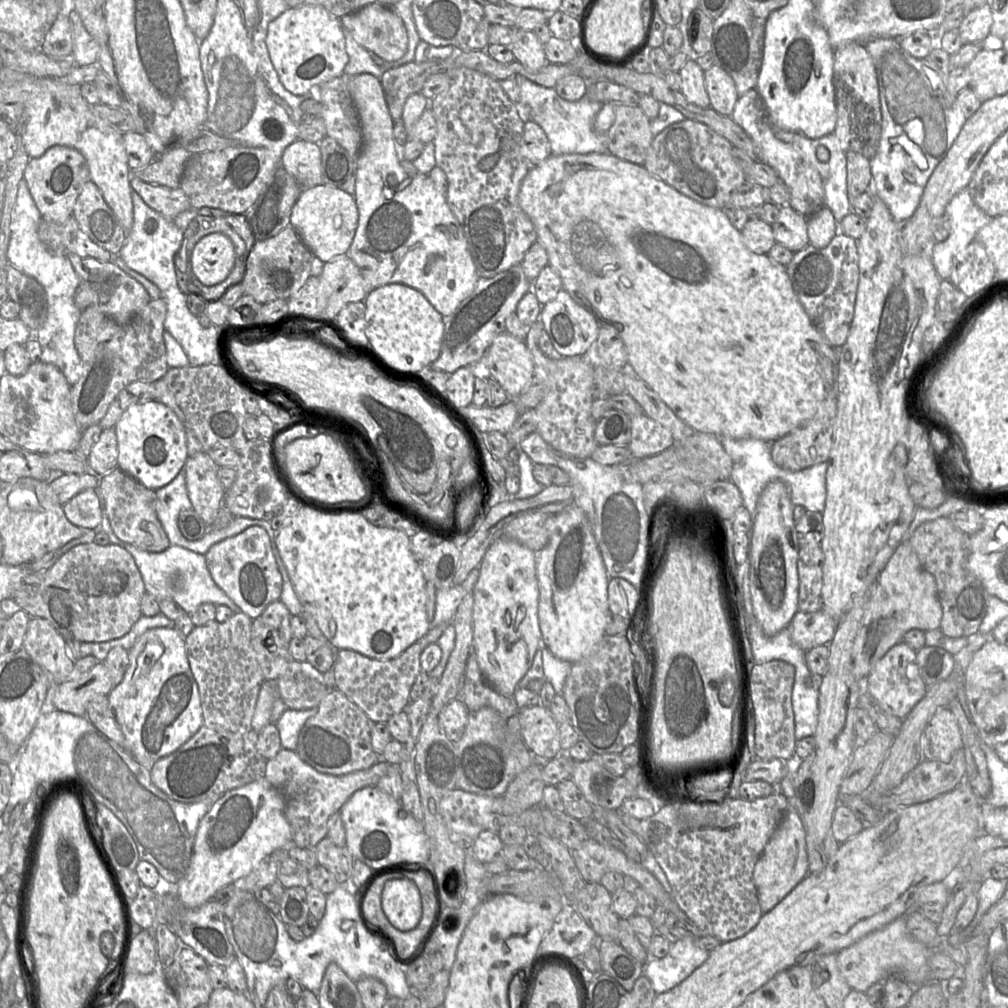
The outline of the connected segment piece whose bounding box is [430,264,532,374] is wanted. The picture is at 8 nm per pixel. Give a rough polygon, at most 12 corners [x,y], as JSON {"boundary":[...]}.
{"boundary":[[520,264],[479,278],[444,317],[430,368],[478,365],[531,285]]}

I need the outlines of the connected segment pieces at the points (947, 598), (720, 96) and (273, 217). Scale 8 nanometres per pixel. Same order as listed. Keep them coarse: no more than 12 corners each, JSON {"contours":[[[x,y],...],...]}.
{"contours":[[[948,517],[908,537],[935,579],[939,629],[978,632],[990,596],[966,567],[969,536]],[[713,65],[704,72],[710,107],[731,117],[739,99],[733,79]],[[280,167],[244,213],[256,241],[290,226],[302,186]]]}

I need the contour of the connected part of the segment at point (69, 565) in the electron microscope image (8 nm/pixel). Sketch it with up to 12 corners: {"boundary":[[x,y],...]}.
{"boundary":[[80,544],[12,600],[64,639],[125,636],[146,593],[124,548]]}

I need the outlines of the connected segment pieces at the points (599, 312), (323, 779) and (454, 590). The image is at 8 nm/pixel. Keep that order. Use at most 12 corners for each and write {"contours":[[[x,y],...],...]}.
{"contours":[[[610,153],[522,182],[562,290],[694,430],[773,442],[837,349],[723,209]],[[296,751],[267,760],[285,801],[294,847],[314,849],[328,819],[399,764],[344,775],[317,771]],[[479,569],[466,580],[436,592],[432,626],[450,623],[463,597],[473,590]]]}

